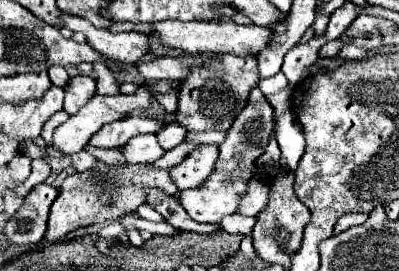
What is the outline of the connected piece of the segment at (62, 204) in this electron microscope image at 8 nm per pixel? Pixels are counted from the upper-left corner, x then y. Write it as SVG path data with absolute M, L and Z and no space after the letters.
M96 162L94 168L82 174L68 176L60 186L60 194L54 200L48 216L48 228L44 234L46 242L58 242L68 232L104 220L120 220L128 214L134 214L140 204L146 202L144 188L160 188L166 194L176 194L176 186L170 180L168 170L154 170L146 164L124 164L124 166L108 166L104 162Z

